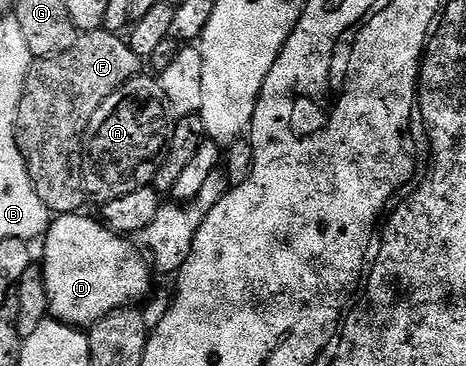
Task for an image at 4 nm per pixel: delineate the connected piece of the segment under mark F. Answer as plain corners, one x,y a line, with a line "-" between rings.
104,27
90,33
81,33
71,51
34,60
30,65
23,87
23,99
17,112
17,146
25,160
29,178
33,180
33,190
39,195
39,199
43,199
50,214
76,213
86,208
85,170
81,167
85,132
95,111
103,107
103,99
119,91
123,83
138,76
142,72
141,65
142,58
131,51
128,40
124,36
107,32

